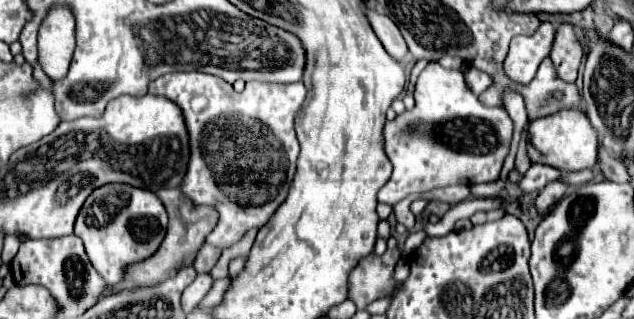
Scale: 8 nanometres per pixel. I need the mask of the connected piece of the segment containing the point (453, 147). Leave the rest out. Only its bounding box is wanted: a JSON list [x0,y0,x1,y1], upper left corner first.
[379,62,513,204]

